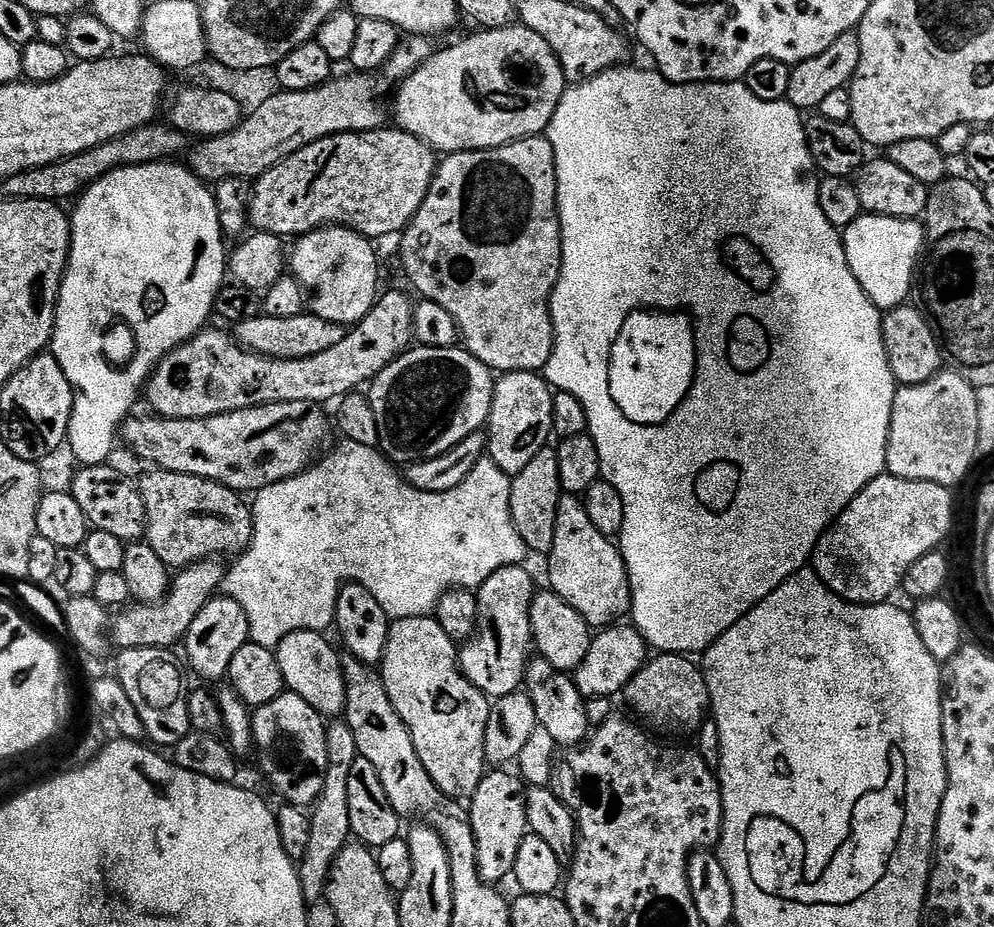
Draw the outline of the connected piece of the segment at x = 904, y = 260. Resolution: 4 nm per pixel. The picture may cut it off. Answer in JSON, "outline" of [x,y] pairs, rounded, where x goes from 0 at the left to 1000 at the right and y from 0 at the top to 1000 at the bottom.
{"outline":[[[866,231],[855,244],[848,247],[851,283],[859,291],[859,300],[871,313],[875,326],[886,334],[904,332],[913,318],[919,318],[924,286],[932,268],[932,251],[925,236],[908,237],[894,233]]]}

